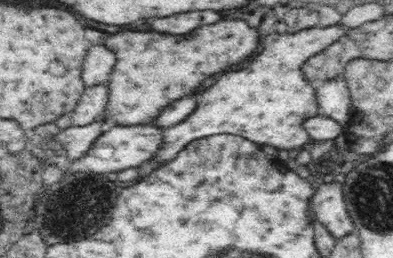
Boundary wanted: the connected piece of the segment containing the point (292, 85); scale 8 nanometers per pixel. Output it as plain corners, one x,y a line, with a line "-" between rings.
341,22
333,26
313,26
295,34
271,34
263,42
263,52
241,70
223,74
213,88
209,88
201,100
201,108
183,124
165,132
165,148
161,158
175,158
175,154
191,140
215,136
215,134
239,134
247,140
269,144
277,150
305,149
313,139
305,124
319,114
317,88
319,83
305,76
305,65
313,56
320,55
351,28

